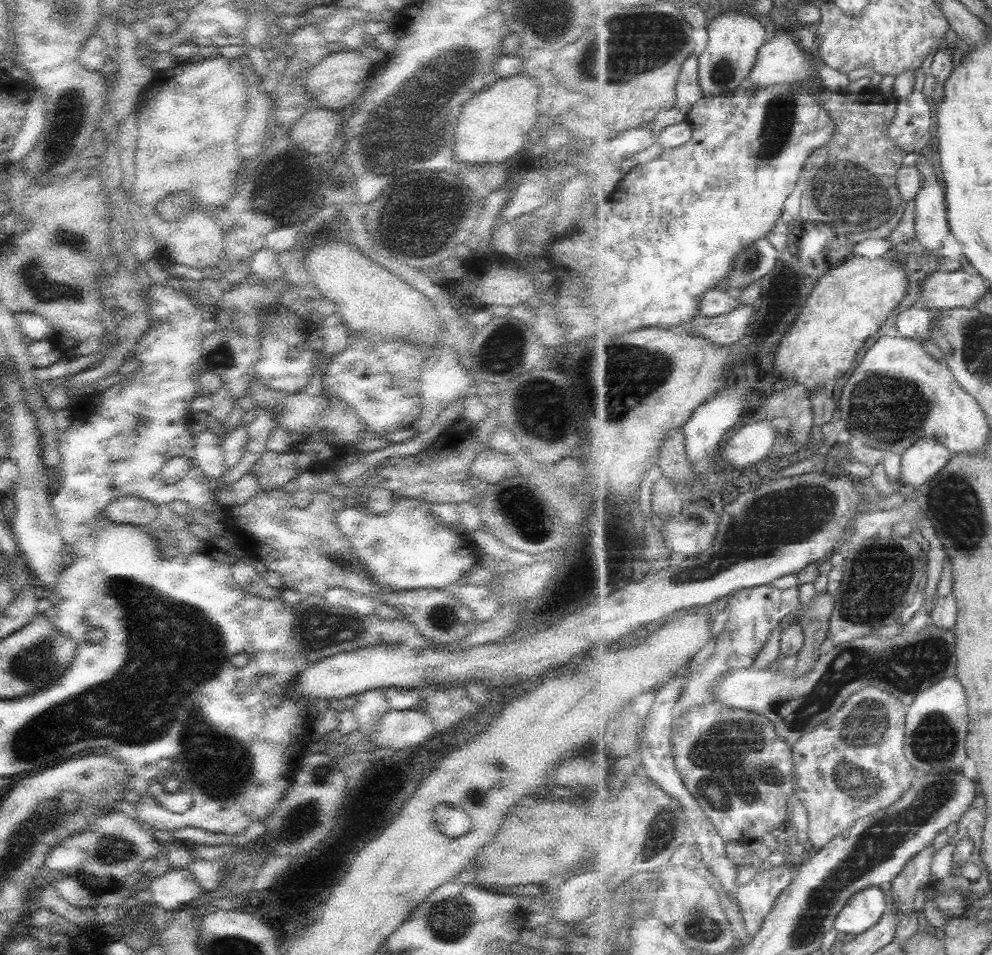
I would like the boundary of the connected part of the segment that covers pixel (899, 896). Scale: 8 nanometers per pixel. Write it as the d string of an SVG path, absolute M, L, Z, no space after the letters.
M934 844L916 855L912 861L906 865L904 871L892 882L892 899L898 905L900 914L912 911L914 900L918 890L932 885L934 856L936 855Z

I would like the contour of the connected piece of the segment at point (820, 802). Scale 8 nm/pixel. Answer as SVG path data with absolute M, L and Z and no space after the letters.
M872 685L856 692L834 717L813 732L804 734L795 744L796 794L808 807L809 842L814 848L824 849L836 836L850 831L861 819L894 806L913 787L921 773L905 754L908 712L909 706L904 705L897 695Z

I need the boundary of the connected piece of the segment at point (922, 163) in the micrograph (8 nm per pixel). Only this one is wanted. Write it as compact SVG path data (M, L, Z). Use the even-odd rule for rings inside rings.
M924 152L920 153L918 167L924 173L924 188L921 188L917 203L916 231L918 241L930 253L944 248L944 242L952 232L949 222L947 191L934 169L934 164Z

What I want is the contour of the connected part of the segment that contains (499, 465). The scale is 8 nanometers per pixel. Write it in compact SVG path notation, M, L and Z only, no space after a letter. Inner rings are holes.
M488 447L476 455L471 472L476 478L486 480L488 484L496 484L508 476L514 476L516 468L518 462L514 458Z

